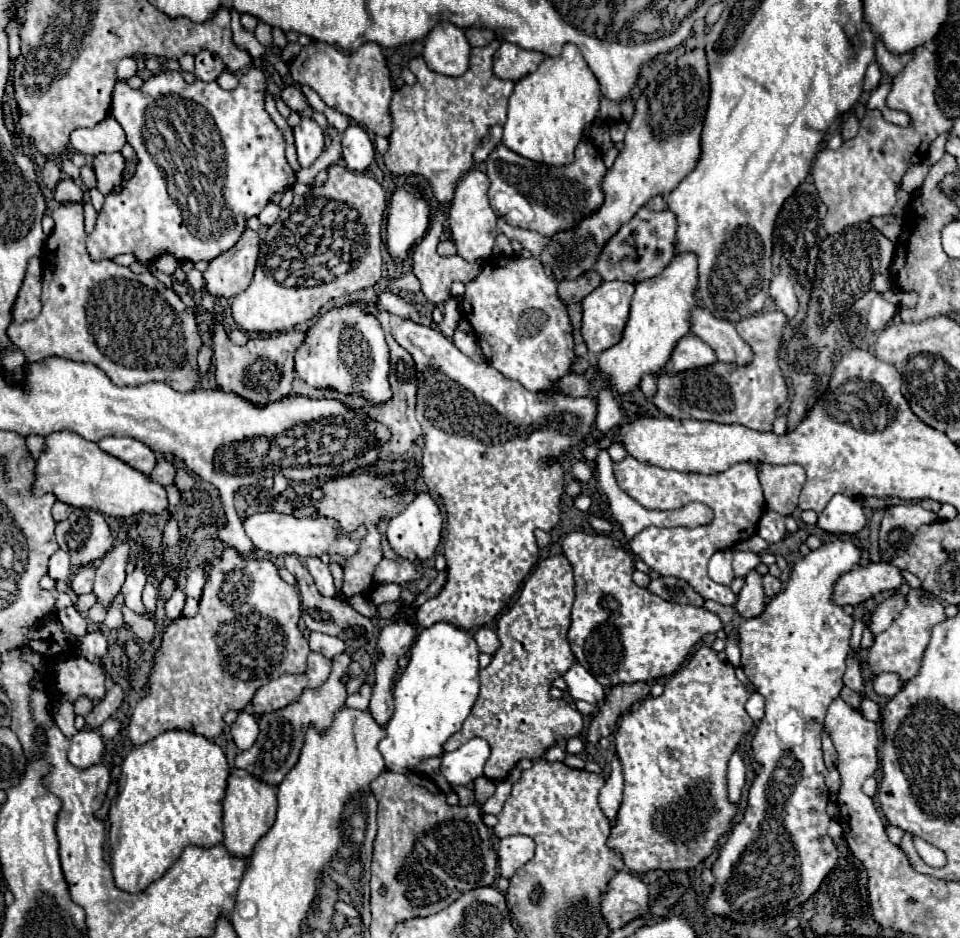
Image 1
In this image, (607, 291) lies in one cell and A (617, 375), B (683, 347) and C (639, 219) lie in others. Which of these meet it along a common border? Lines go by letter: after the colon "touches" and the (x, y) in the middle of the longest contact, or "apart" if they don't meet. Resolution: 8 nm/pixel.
A: touches (624, 324)
B: apart
C: touches (620, 281)

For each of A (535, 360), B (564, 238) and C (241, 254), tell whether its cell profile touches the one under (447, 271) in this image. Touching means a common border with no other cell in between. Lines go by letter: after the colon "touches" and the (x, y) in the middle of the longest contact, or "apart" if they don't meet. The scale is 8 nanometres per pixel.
A: touches (477, 275)
B: apart
C: apart

